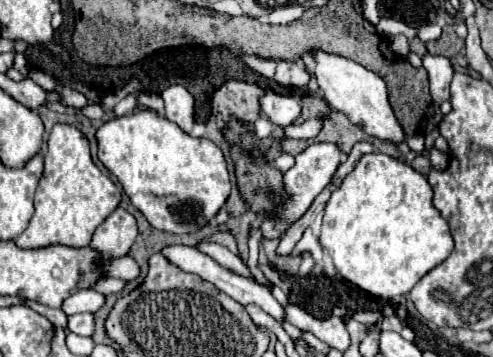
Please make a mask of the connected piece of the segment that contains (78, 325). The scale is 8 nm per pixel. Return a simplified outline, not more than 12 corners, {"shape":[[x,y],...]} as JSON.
{"shape":[[94,313],[70,315],[68,329],[76,335],[94,335]]}

